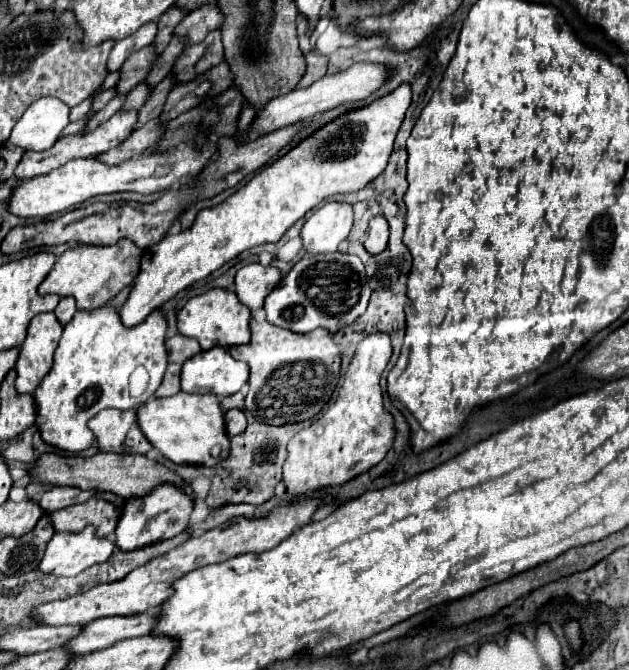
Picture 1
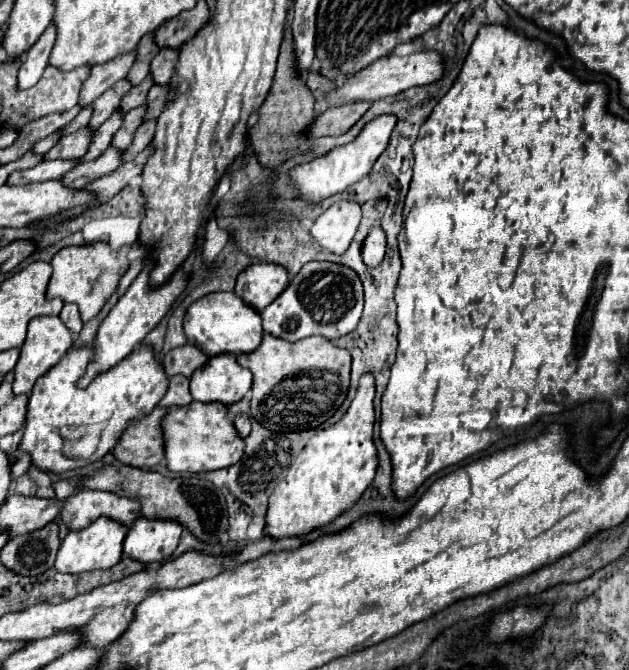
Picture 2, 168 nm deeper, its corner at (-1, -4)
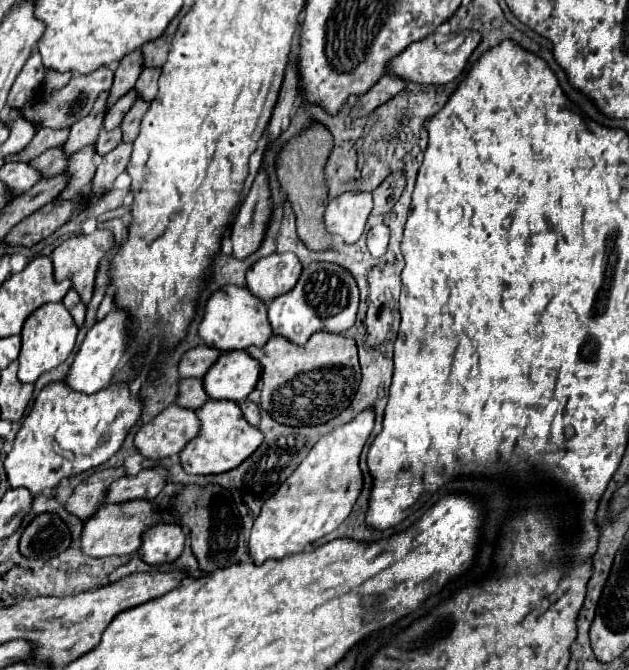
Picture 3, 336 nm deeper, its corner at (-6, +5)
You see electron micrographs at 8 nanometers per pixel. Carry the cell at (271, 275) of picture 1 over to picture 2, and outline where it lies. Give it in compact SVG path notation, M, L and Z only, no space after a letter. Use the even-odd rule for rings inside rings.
M252 264L236 280L236 294L254 310L266 308L288 286L290 276L280 264Z

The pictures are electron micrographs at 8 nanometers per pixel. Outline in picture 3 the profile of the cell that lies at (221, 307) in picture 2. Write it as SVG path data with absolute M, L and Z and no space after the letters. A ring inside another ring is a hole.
M227 285L221 291L215 291L205 305L205 317L199 325L199 335L203 337L205 345L219 349L219 351L233 351L233 349L247 349L251 345L263 347L271 333L271 325L267 321L267 305L257 299L247 287Z

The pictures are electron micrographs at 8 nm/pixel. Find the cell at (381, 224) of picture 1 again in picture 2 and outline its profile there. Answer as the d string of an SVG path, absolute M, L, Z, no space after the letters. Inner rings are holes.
M374 226L370 228L370 234L368 238L364 240L364 246L362 246L362 258L364 258L364 264L368 268L376 268L382 264L384 260L384 252L386 252L386 234L382 230L382 226Z

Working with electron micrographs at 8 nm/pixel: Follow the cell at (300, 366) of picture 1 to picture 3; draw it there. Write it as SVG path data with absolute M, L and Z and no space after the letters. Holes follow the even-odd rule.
M321 331L313 333L305 345L295 345L273 335L265 347L249 347L247 353L261 363L261 407L277 419L277 423L291 427L323 425L335 419L351 405L361 381L355 339L347 339L345 335ZM311 367L323 367L319 375L313 375L313 383Z

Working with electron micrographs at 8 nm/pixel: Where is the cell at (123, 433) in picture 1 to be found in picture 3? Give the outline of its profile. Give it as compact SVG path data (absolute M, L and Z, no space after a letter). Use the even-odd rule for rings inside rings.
M171 405L151 423L145 423L135 435L135 447L143 457L163 459L179 453L199 435L197 415L185 407Z

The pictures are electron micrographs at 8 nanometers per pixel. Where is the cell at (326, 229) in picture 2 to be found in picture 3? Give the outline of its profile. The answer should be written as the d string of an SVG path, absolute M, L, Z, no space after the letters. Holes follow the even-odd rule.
M343 193L329 201L325 211L325 227L331 235L341 237L345 243L355 243L373 209L371 193Z

